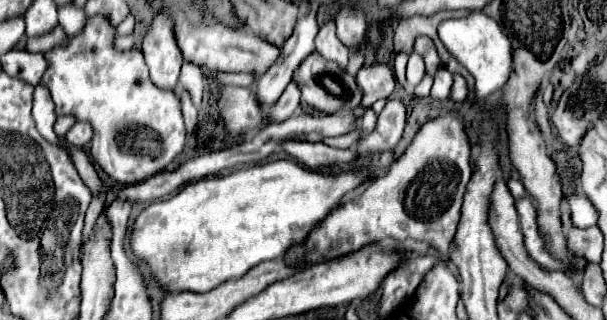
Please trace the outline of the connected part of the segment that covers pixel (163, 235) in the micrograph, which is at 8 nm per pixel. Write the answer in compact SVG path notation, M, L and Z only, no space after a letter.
M275 160L261 166L237 170L223 178L205 178L189 182L167 200L155 200L133 222L129 246L137 258L149 268L151 276L165 292L209 292L221 280L243 276L253 264L281 258L295 242L305 240L317 222L333 210L343 194L357 188L367 178L367 172L321 174L301 168L295 160Z

